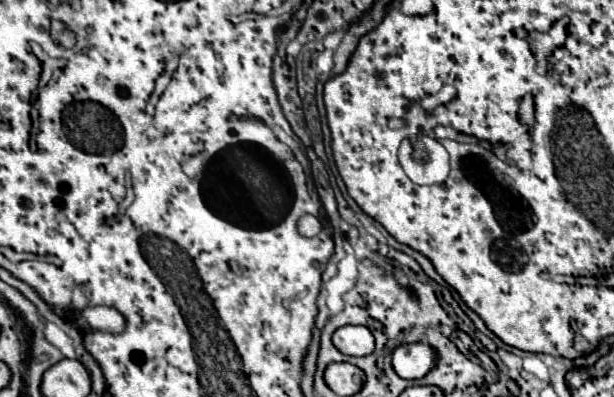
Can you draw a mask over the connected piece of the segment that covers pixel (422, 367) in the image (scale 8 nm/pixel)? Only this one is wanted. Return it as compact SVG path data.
M422 342L404 344L394 350L392 368L400 378L414 380L426 376L430 368L434 368L434 360L436 360L436 352L428 344Z

